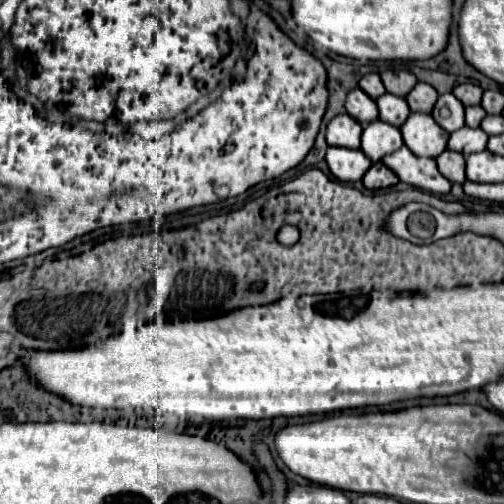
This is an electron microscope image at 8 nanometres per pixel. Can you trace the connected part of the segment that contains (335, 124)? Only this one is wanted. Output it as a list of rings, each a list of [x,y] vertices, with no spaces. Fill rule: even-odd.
[[[348,114],[334,116],[326,126],[326,142],[330,146],[358,148],[360,134],[362,134],[362,126]]]

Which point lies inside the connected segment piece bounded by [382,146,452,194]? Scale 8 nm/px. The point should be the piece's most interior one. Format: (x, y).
(421, 172)

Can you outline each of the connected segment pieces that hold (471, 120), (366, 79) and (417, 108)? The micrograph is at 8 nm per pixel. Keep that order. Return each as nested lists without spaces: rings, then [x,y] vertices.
[[[468,106],[466,108],[466,126],[478,128],[484,116],[486,116],[486,110],[482,106]]]
[[[376,72],[364,74],[364,76],[360,78],[358,86],[360,86],[368,96],[372,96],[372,98],[378,98],[378,96],[382,96],[382,94],[386,92],[386,90],[384,90],[384,84],[382,84],[382,80],[380,80],[380,76],[378,76]]]
[[[418,82],[406,96],[406,102],[410,106],[412,112],[430,112],[430,108],[434,106],[434,100],[438,98],[438,92],[426,84],[426,82]]]

